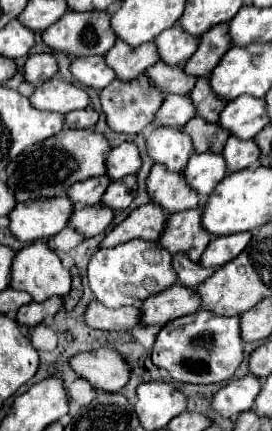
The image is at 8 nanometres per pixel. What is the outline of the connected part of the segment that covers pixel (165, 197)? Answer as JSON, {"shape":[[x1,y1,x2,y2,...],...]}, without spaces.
{"shape":[[155,163,151,169,151,175,147,179,147,191,153,201,169,213,193,209,199,205,199,197,185,181,183,171,171,173,165,165,159,163]]}

